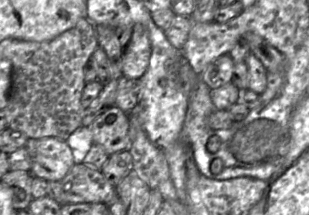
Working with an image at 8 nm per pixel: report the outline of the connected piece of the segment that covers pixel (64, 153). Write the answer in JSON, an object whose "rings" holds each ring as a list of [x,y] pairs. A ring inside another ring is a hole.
{"rings":[[[28,139],[25,146],[32,159],[32,176],[47,182],[61,181],[75,164],[73,153],[64,140]]]}

